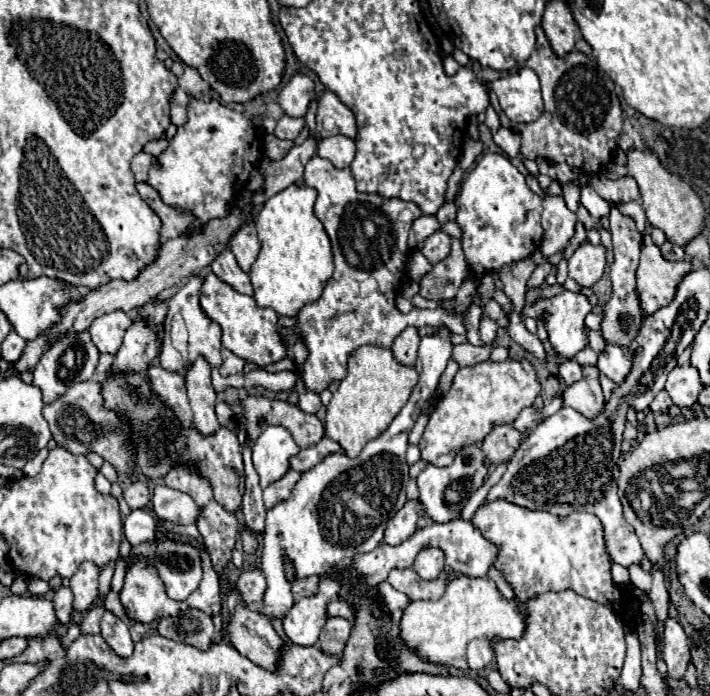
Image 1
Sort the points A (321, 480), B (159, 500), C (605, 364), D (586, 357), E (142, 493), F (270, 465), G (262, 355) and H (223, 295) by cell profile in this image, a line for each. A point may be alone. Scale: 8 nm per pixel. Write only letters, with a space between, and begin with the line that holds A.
A
B
C
D
E
F
G H

